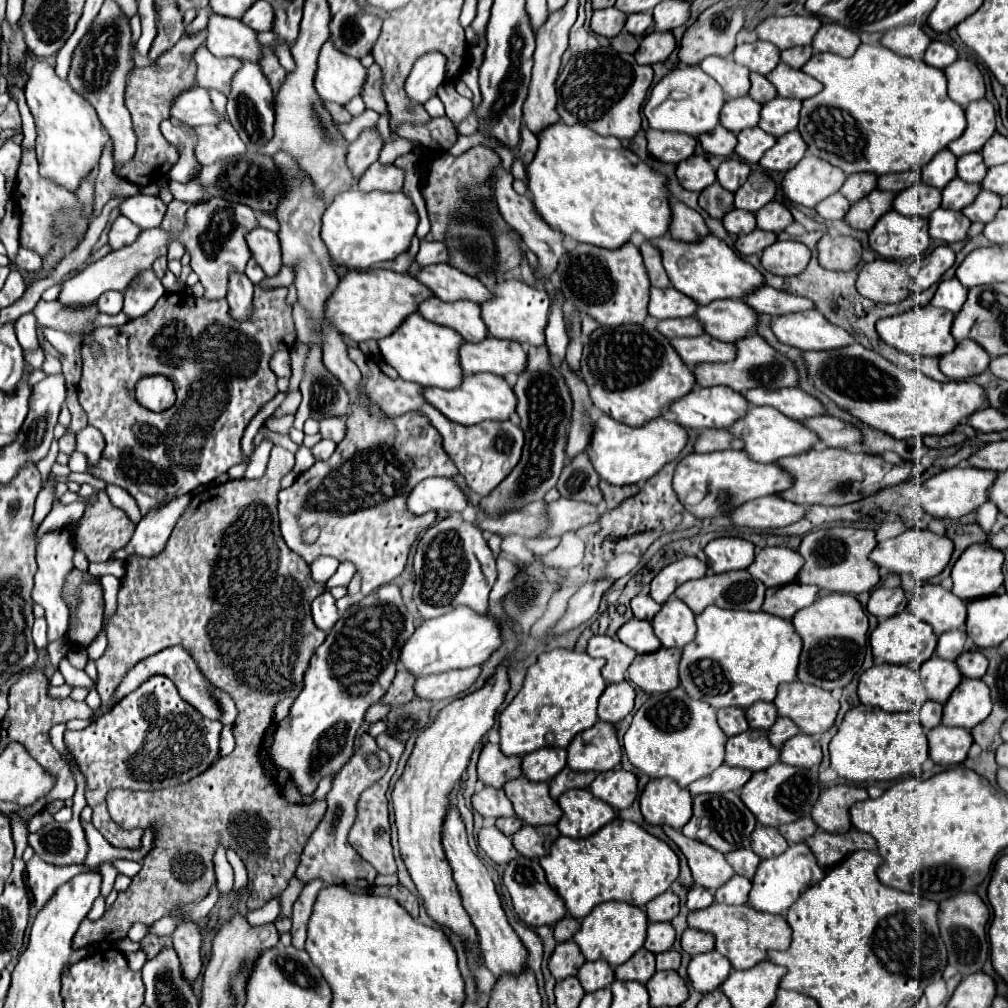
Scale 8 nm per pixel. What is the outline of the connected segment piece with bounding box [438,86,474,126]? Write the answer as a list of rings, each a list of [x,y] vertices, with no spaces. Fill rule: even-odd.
[[[440,86],[438,88],[438,98],[442,100],[442,104],[446,108],[446,116],[452,120],[454,126],[458,122],[462,122],[470,114],[470,110],[474,106],[472,100],[460,96],[454,86]]]

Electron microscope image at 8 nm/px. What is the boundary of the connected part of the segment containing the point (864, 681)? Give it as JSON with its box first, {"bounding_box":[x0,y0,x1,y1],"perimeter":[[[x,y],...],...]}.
{"bounding_box":[858,664,926,712],"perimeter":[[[880,664],[880,666],[872,666],[870,670],[866,670],[858,682],[858,696],[862,704],[878,706],[886,712],[920,710],[920,706],[926,702],[924,686],[920,682],[918,672],[904,664]]]}

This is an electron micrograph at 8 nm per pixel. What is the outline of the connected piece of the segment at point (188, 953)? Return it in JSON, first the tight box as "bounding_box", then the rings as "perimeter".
{"bounding_box":[172,924,202,984],"perimeter":[[[180,924],[178,930],[172,936],[174,940],[174,950],[180,960],[180,970],[186,982],[194,984],[202,970],[202,960],[200,960],[200,928],[198,924]]]}

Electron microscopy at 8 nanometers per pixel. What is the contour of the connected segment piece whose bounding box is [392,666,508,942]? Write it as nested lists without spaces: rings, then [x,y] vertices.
[[[500,666],[484,688],[444,706],[436,722],[418,736],[414,752],[404,768],[404,774],[392,790],[402,860],[424,900],[430,918],[440,926],[452,928],[456,934],[462,936],[464,942],[476,942],[476,930],[470,922],[468,912],[462,906],[456,882],[452,878],[452,868],[444,854],[442,824],[448,814],[450,794],[454,786],[460,782],[462,774],[466,772],[470,756],[482,742],[482,736],[494,726],[494,714],[502,704],[506,692],[508,668]]]

